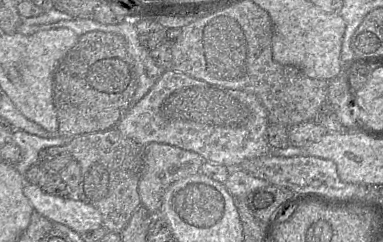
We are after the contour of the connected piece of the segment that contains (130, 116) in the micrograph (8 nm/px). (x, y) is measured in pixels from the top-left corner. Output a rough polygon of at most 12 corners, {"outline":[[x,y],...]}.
{"outline":[[164,69],[115,127],[239,168],[271,153],[254,94]]}

